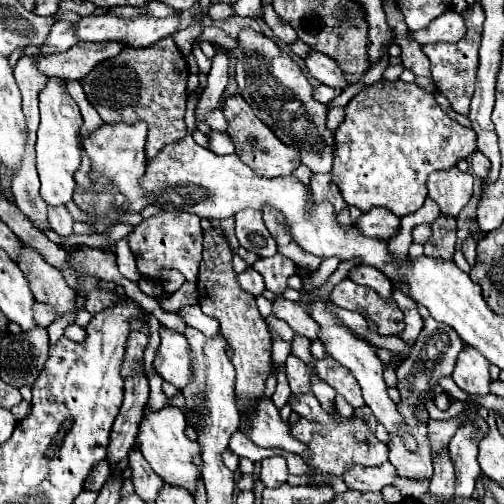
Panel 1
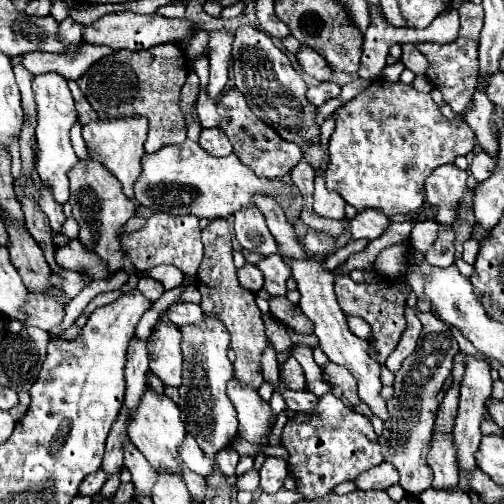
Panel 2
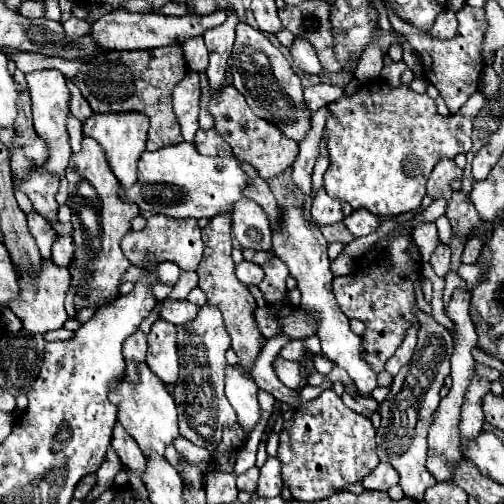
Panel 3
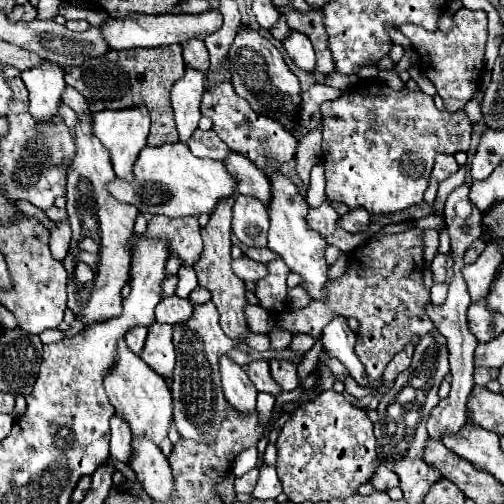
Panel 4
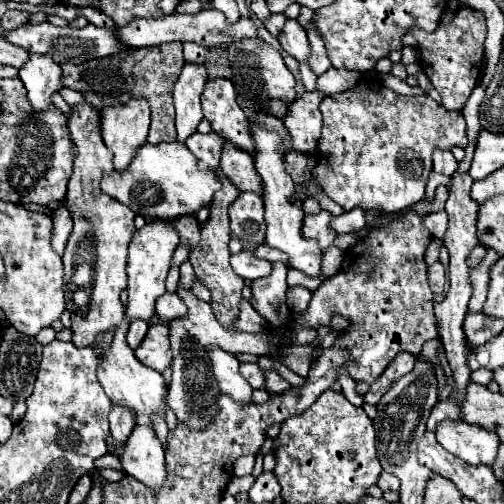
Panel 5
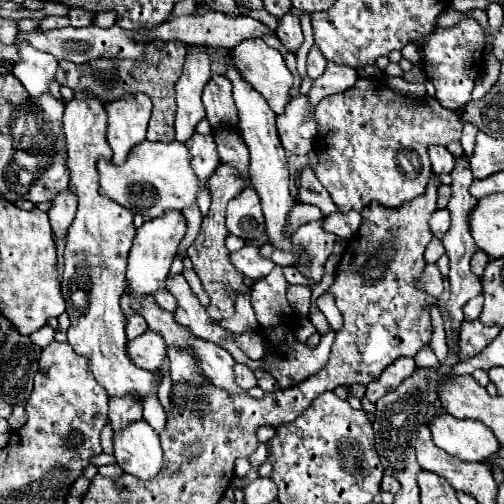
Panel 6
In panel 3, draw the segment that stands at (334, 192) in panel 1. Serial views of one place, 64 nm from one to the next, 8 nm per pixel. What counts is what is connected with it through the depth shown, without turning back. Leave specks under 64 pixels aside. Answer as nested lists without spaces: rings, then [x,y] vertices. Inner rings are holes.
[[[320,190],[318,196],[314,198],[314,204],[310,208],[310,218],[318,224],[318,226],[330,226],[336,222],[342,222],[344,214],[340,210],[340,200],[330,198],[326,194],[326,190]]]

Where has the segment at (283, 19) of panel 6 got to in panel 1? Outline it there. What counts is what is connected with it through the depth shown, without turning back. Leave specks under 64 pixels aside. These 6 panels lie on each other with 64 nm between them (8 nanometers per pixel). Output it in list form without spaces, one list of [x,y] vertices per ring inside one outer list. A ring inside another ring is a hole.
[[[310,50],[310,54],[304,58],[304,64],[308,68],[308,74],[312,78],[320,80],[322,84],[332,86],[332,88],[346,88],[348,86],[342,78],[340,66],[332,58],[328,58],[316,50]]]

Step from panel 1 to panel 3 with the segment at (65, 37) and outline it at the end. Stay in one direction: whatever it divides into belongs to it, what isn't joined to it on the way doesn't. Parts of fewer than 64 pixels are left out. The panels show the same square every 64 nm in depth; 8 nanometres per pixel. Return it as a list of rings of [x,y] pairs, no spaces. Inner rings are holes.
[[[68,18],[62,26],[66,30],[66,36],[70,36],[70,38],[84,36],[90,32],[90,24],[86,20],[78,20],[78,18]]]

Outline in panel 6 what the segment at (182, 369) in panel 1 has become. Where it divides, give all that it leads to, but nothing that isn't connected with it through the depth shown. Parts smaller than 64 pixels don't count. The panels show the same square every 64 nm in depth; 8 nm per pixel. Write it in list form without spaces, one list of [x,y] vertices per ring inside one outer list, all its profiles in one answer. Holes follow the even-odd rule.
[[[148,330],[128,342],[128,354],[138,368],[148,368],[150,372],[154,372],[166,358],[166,344],[160,334]]]

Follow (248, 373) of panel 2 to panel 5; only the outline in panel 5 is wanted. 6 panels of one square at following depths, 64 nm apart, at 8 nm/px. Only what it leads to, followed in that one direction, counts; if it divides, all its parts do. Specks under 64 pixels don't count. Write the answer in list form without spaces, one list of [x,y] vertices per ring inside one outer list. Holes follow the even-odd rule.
[[[222,176],[220,180],[224,180],[224,188],[220,188],[220,192],[216,192],[216,200],[212,200],[210,206],[210,218],[200,226],[200,244],[196,244],[196,248],[192,248],[190,252],[190,262],[194,266],[194,274],[196,278],[210,290],[212,294],[212,312],[216,316],[216,320],[220,320],[222,326],[226,326],[228,330],[232,330],[232,322],[238,318],[238,302],[242,300],[242,288],[244,288],[244,280],[232,270],[230,266],[230,252],[228,252],[228,240],[230,240],[230,226],[228,226],[228,206],[236,200],[236,196],[240,194],[238,188],[234,188],[230,184],[230,180],[226,176]]]

